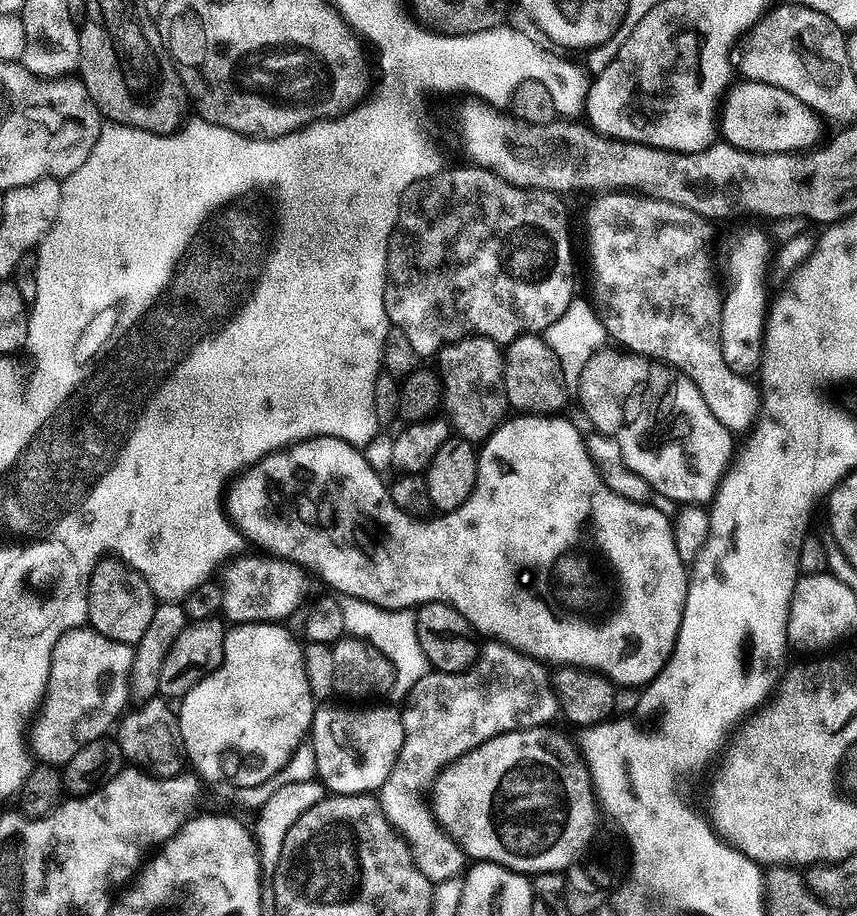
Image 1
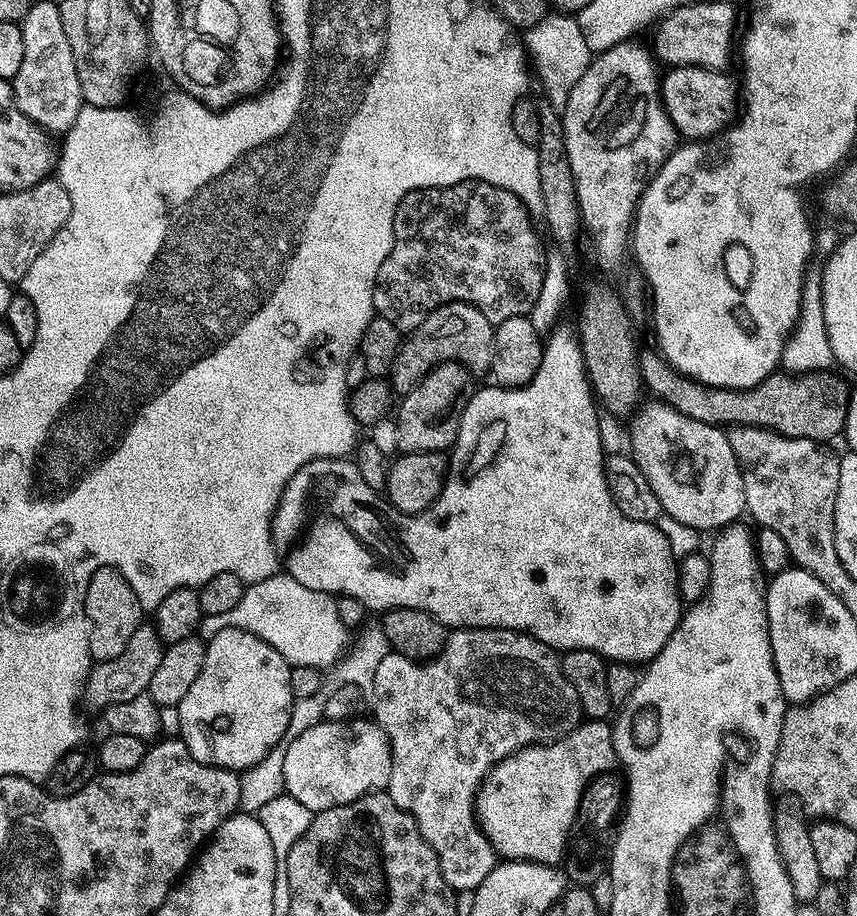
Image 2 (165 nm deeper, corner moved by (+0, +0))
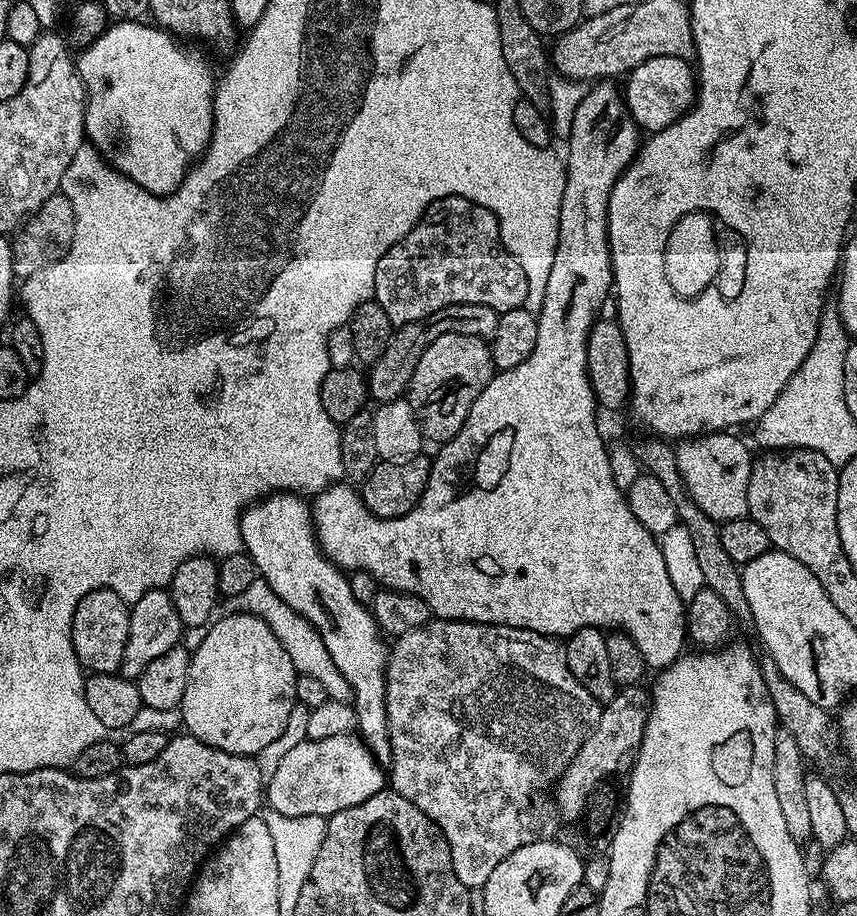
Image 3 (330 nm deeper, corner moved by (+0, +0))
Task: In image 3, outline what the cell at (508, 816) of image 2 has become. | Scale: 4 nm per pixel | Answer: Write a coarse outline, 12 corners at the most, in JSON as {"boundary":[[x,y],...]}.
{"boundary":[[643,687],[621,688],[554,785],[579,821],[595,788],[627,773],[648,721]]}

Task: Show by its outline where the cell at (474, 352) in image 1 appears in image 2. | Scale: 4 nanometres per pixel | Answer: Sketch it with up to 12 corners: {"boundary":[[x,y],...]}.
{"boundary":[[473,304],[435,308],[403,337],[393,393],[439,364],[491,373],[494,325]]}

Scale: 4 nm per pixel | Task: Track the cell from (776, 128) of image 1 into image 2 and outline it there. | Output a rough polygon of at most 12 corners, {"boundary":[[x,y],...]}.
{"boundary":[[672,66],[660,99],[685,141],[738,116],[738,88],[720,70]]}

